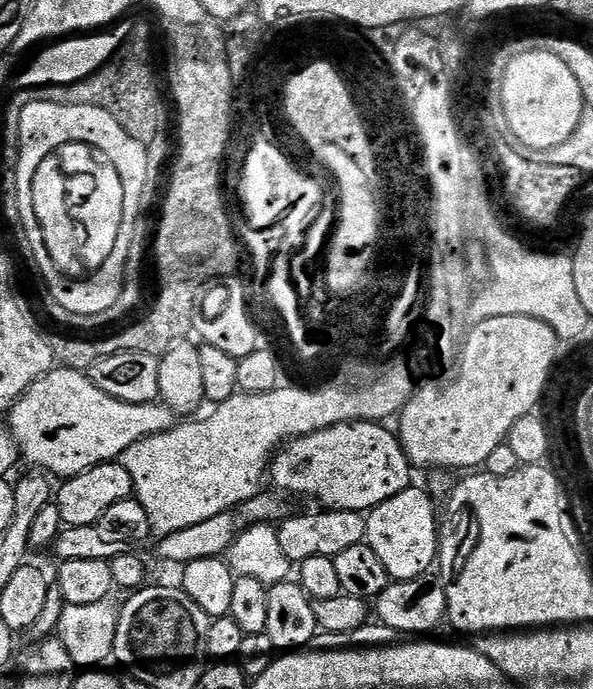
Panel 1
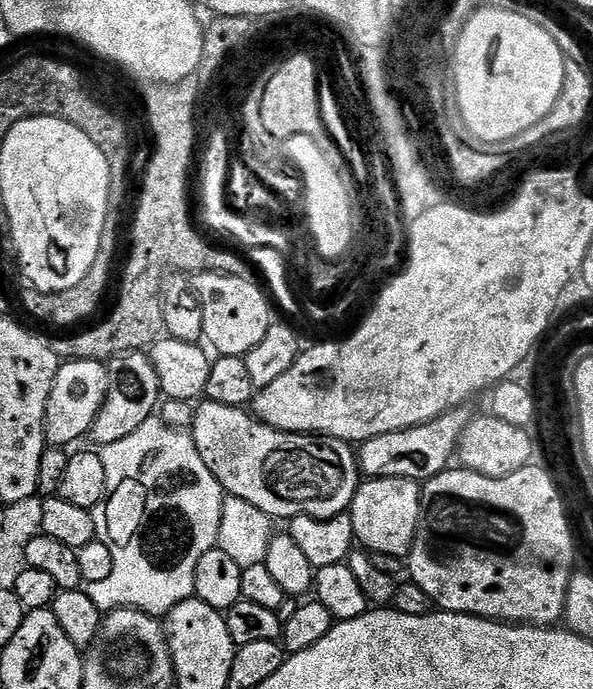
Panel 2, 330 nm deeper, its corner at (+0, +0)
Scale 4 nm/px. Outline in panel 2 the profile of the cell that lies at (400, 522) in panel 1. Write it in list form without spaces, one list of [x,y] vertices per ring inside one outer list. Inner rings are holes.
[[[368,478],[357,488],[350,515],[356,540],[369,553],[390,554],[401,558],[412,551],[412,543],[420,521],[421,485],[406,478]]]

